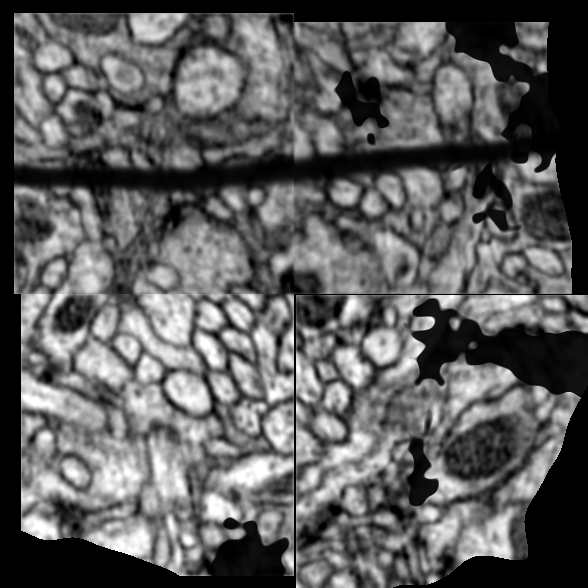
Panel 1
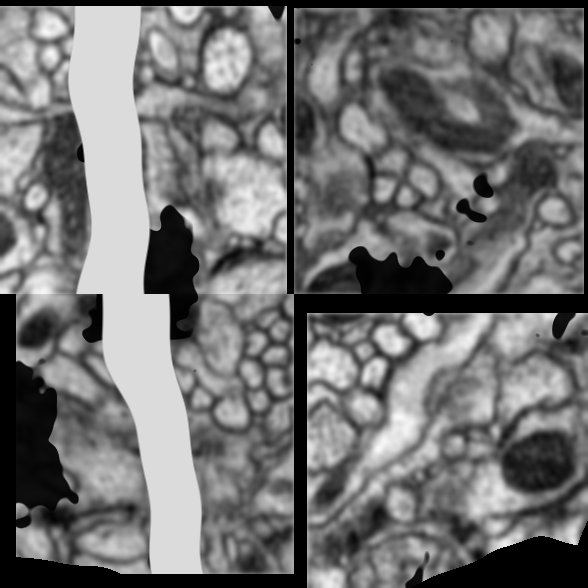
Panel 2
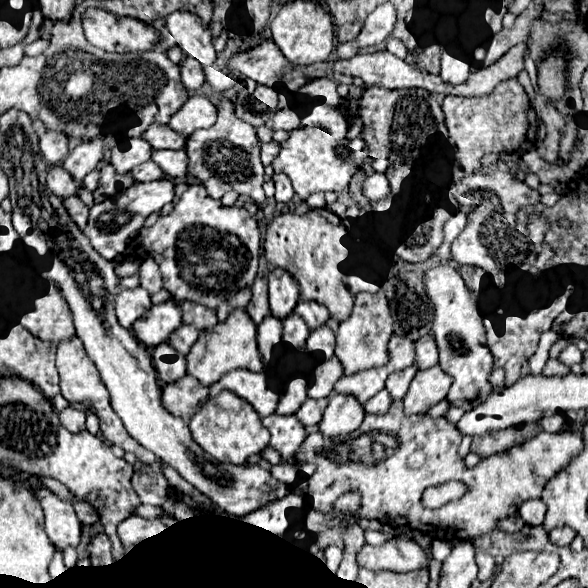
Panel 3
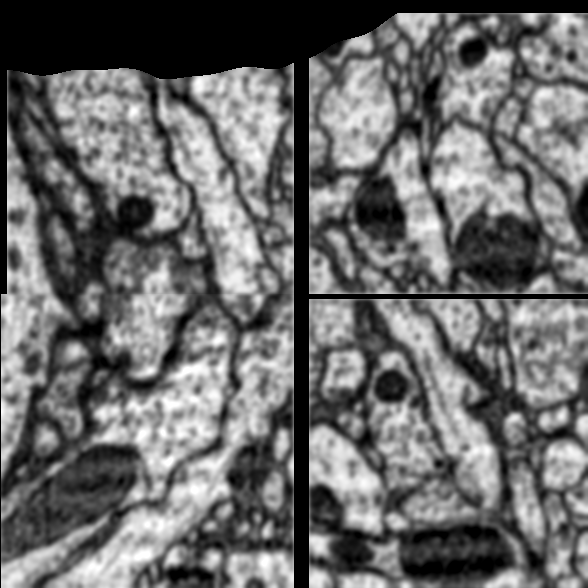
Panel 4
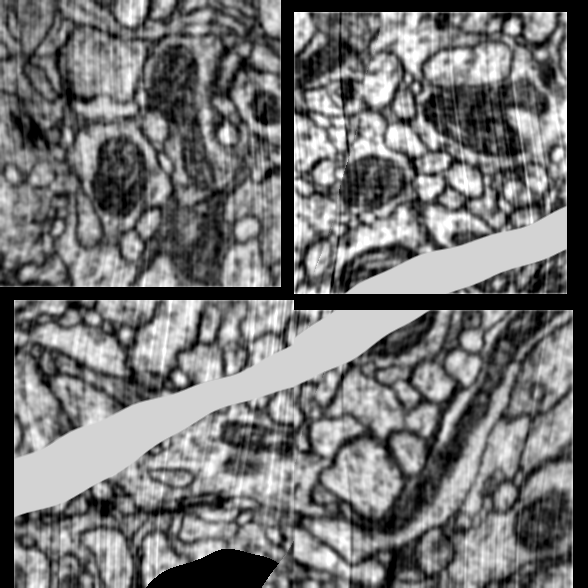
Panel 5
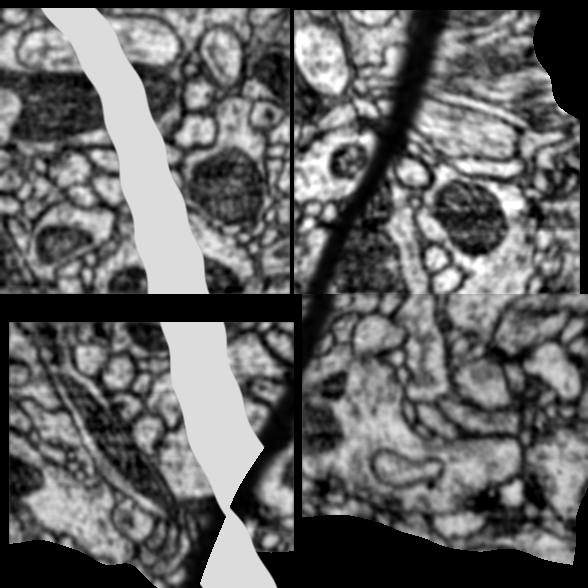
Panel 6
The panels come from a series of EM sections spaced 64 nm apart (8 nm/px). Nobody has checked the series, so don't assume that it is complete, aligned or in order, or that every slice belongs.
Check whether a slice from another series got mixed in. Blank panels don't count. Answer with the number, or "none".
4

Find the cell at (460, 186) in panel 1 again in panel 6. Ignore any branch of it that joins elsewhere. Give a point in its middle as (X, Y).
(0, 160)

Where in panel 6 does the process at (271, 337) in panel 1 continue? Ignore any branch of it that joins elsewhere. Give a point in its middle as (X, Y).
(282, 344)

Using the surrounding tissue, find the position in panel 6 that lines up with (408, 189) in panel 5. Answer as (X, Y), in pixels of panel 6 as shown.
(188, 192)

